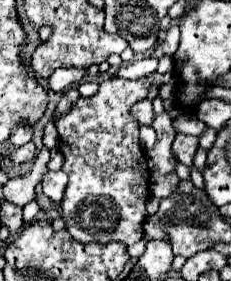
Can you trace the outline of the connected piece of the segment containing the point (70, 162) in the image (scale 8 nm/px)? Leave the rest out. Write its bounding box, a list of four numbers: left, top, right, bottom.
[57,73,167,245]

